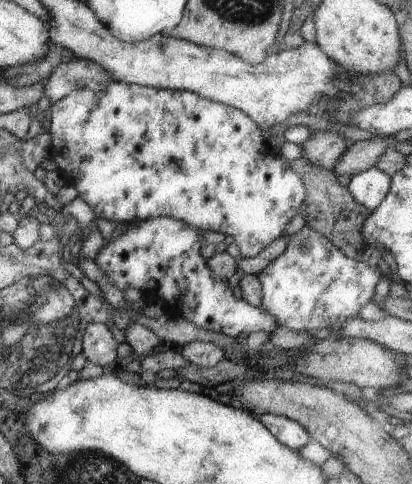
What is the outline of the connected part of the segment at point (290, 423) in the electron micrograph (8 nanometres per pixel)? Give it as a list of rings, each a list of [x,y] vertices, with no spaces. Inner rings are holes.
[[[266,413],[260,415],[258,420],[262,422],[270,432],[289,449],[300,450],[304,444],[312,439],[309,432],[298,424],[295,420],[286,418],[285,416]]]

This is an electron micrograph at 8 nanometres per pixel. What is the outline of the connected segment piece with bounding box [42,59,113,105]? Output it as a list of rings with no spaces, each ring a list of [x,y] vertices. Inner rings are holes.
[[[74,59],[68,64],[56,66],[54,72],[46,76],[42,96],[50,98],[53,105],[72,91],[88,88],[102,92],[112,81],[112,76],[108,76],[108,72],[104,72],[104,68],[100,68],[98,64]]]

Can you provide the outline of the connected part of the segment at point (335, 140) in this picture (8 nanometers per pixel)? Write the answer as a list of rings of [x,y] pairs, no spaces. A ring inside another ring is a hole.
[[[316,131],[301,145],[304,158],[318,168],[332,170],[338,164],[338,156],[346,152],[352,143],[346,136],[334,131]]]

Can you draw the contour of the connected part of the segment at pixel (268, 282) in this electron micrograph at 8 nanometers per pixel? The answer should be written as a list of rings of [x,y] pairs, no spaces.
[[[304,225],[297,234],[288,236],[288,246],[257,275],[262,287],[262,310],[270,314],[276,324],[297,332],[330,330],[334,324],[346,324],[348,320],[359,318],[360,310],[375,298],[376,284],[380,282],[381,270],[378,266],[368,266],[365,261],[348,258],[335,244],[322,234]]]

